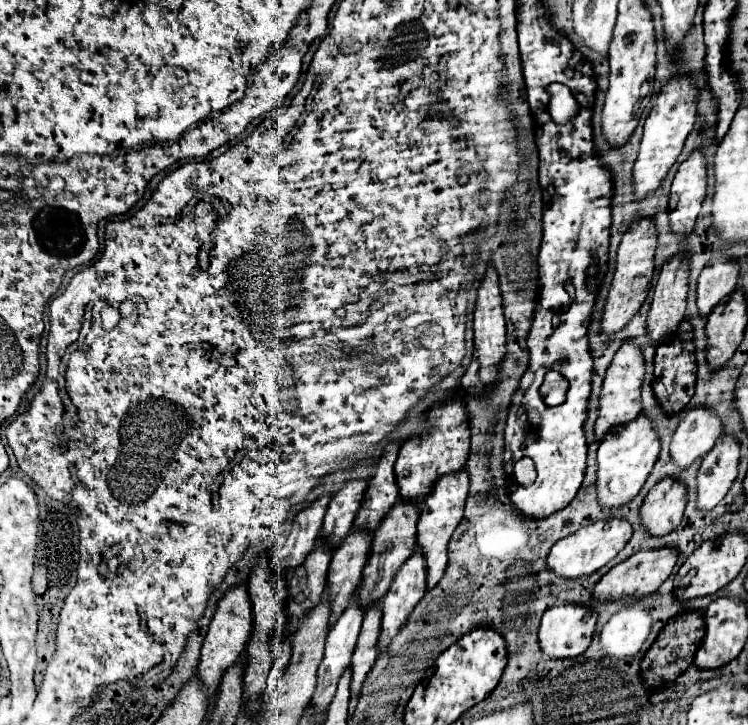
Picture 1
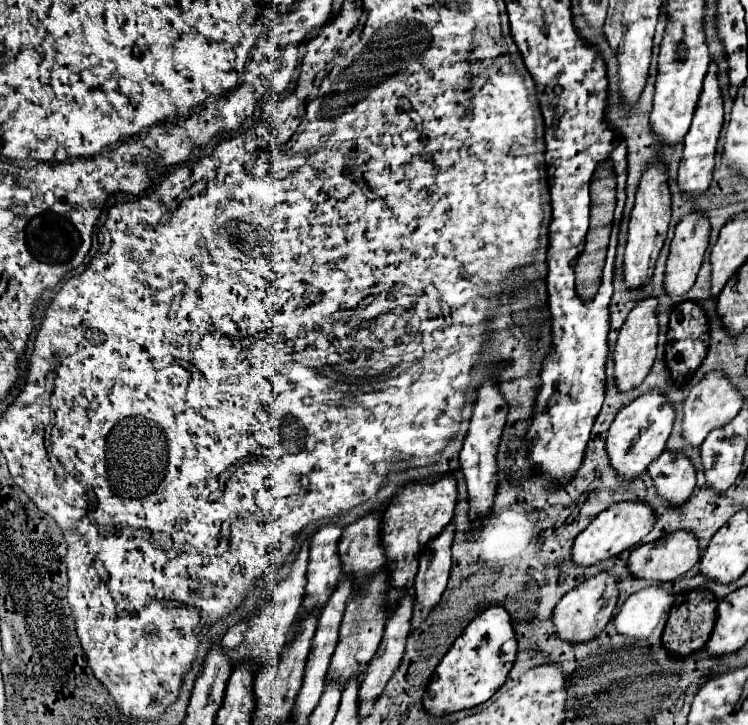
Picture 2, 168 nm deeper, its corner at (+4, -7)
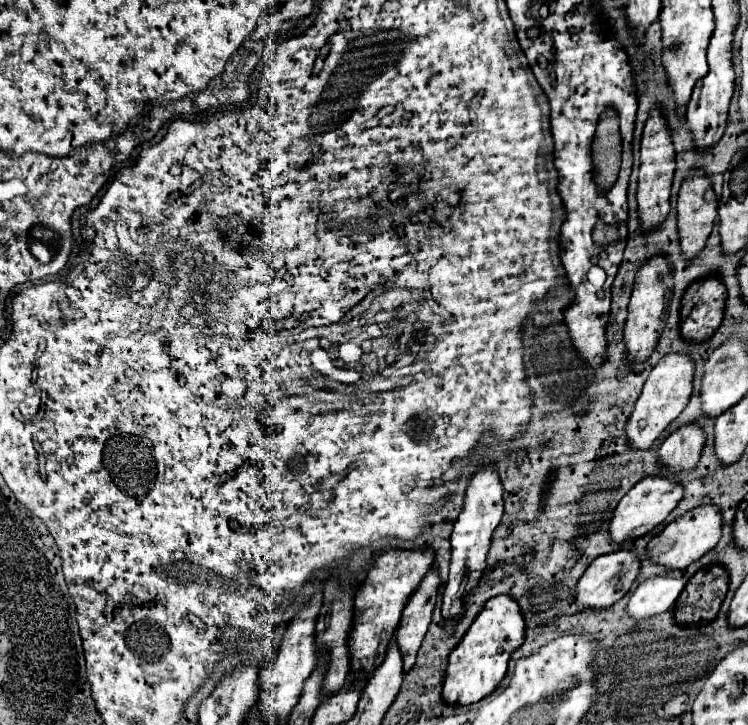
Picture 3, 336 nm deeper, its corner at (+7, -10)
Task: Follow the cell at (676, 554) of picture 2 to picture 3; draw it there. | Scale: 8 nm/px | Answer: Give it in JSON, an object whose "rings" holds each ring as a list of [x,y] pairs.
{"rings":[[[706,504],[666,524],[664,530],[650,540],[648,558],[666,568],[686,568],[688,564],[700,560],[708,550],[712,550],[718,544],[720,536],[722,536],[722,514],[718,512],[716,504]]]}

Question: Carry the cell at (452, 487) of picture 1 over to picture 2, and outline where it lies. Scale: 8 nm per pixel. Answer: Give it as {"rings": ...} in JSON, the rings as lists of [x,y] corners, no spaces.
{"rings":[[[449,523],[433,541],[429,541],[427,549],[423,549],[419,557],[419,571],[413,585],[415,607],[411,627],[419,627],[421,621],[429,615],[429,611],[439,603],[441,593],[447,587],[449,571],[451,571],[451,541],[455,535],[455,525]]]}

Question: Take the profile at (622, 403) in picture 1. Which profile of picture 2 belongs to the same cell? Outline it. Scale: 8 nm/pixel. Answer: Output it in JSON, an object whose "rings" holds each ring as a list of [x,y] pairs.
{"rings":[[[647,299],[643,303],[639,303],[637,307],[633,307],[633,311],[629,313],[629,317],[625,319],[617,343],[615,343],[615,351],[613,351],[613,361],[615,361],[615,387],[619,393],[629,393],[633,389],[637,389],[643,379],[647,377],[653,361],[655,361],[655,345],[657,345],[657,301],[655,299]]]}

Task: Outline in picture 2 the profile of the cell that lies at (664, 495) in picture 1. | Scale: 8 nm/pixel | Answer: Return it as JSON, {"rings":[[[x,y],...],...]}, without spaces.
{"rings":[[[663,451],[663,455],[649,465],[647,473],[651,475],[657,495],[665,499],[671,507],[683,505],[695,487],[695,467],[681,453]]]}

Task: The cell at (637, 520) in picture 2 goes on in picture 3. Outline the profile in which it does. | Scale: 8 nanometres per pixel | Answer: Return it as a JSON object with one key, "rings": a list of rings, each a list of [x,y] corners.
{"rings":[[[646,476],[642,478],[618,504],[618,508],[614,510],[614,516],[610,520],[610,538],[614,542],[624,542],[630,536],[638,538],[646,532],[650,532],[652,528],[656,528],[658,524],[662,524],[666,520],[666,516],[678,506],[678,500],[682,500],[684,496],[684,488],[680,486],[680,482],[676,480],[668,480],[662,476]]]}

